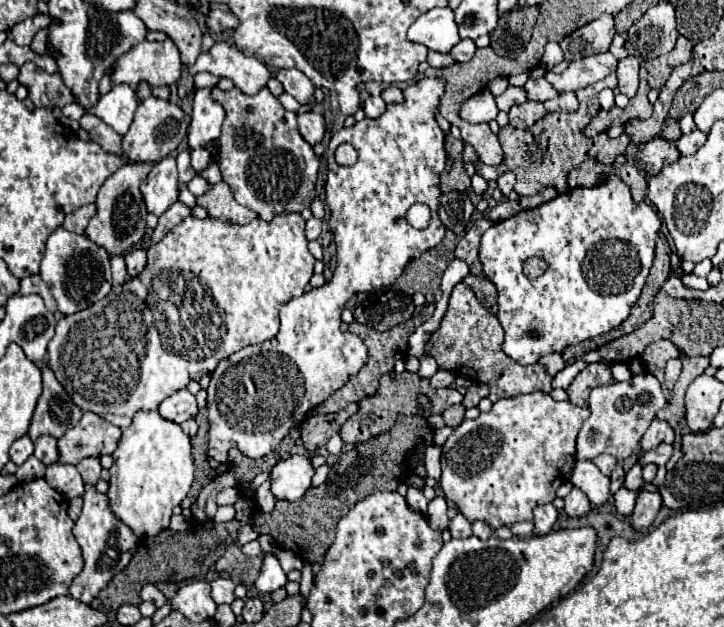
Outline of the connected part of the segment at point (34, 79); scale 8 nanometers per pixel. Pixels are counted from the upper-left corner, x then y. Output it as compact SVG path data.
M26 63L20 67L20 85L28 89L28 99L36 107L64 107L76 103L74 93L64 85L60 73L46 73L34 63Z

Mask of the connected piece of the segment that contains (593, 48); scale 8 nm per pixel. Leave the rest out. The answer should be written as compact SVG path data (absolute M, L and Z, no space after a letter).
M602 15L584 27L578 27L574 33L564 37L560 41L560 47L564 51L566 61L574 61L578 57L586 55L596 55L596 53L606 53L612 37L614 37L614 17L612 15Z

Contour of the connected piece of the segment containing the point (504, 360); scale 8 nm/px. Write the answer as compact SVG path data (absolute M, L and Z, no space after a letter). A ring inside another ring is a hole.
M458 283L452 291L450 305L440 321L440 327L432 333L430 341L426 343L426 355L434 357L440 369L464 375L472 381L482 381L486 385L492 385L492 403L496 403L502 397L514 397L522 393L534 393L534 391L550 393L552 379L542 369L542 365L516 363L502 351L502 343L504 343L504 329L498 323L496 315L488 313L480 305L480 301L474 297L470 287Z

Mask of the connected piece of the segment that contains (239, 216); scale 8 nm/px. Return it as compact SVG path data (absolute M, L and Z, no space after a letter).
M224 181L212 185L208 193L200 195L198 197L198 205L206 207L210 217L228 219L228 221L238 223L238 225L246 225L246 223L256 219L254 211L250 211L248 207L236 203L234 195L230 193L230 187Z

